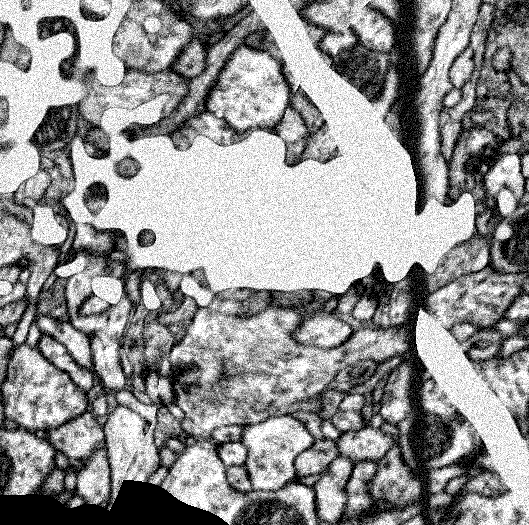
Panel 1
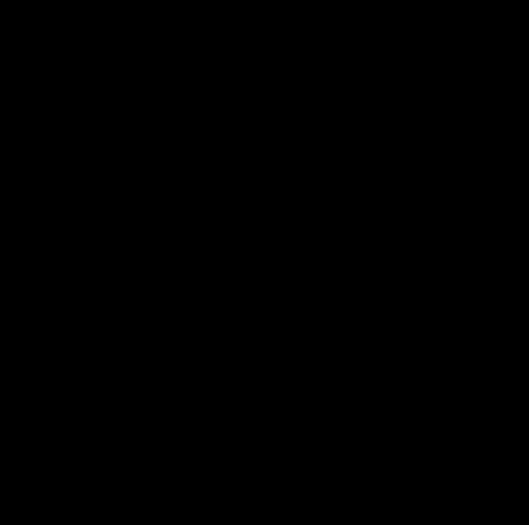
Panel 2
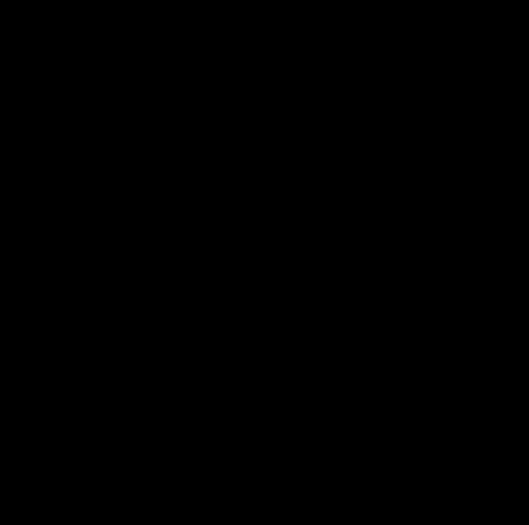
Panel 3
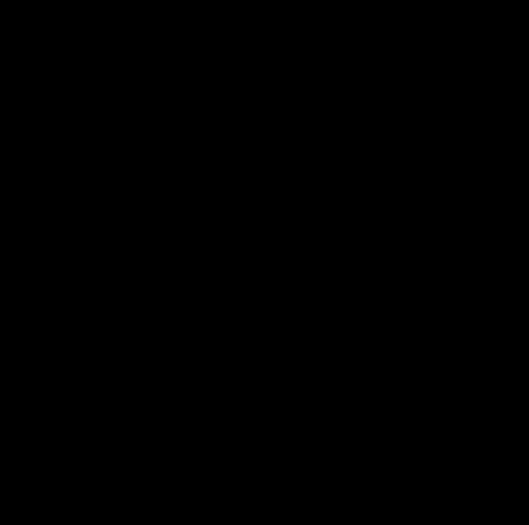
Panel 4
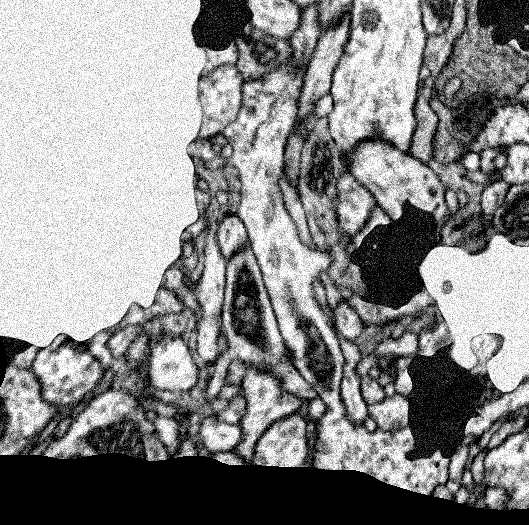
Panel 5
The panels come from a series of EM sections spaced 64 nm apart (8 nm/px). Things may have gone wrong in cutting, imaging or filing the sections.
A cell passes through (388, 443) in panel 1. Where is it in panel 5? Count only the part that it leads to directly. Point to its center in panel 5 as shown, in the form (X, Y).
(393, 413)

